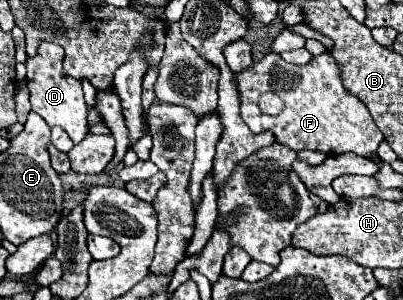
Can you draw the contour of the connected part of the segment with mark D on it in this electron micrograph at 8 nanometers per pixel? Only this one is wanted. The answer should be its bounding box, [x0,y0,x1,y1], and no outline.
[26,42,88,144]

